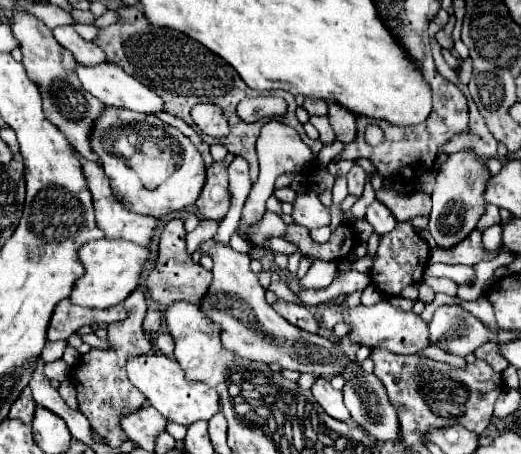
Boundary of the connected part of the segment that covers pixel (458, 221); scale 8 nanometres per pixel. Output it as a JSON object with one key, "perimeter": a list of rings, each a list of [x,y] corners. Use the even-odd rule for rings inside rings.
{"perimeter":[[[462,150],[462,152],[450,154],[450,158],[446,160],[446,164],[440,168],[436,176],[436,184],[432,190],[432,212],[430,212],[428,230],[438,248],[450,250],[476,228],[476,222],[480,220],[480,214],[486,204],[482,194],[484,194],[484,186],[488,178],[490,178],[488,168],[476,162],[474,152]]]}

